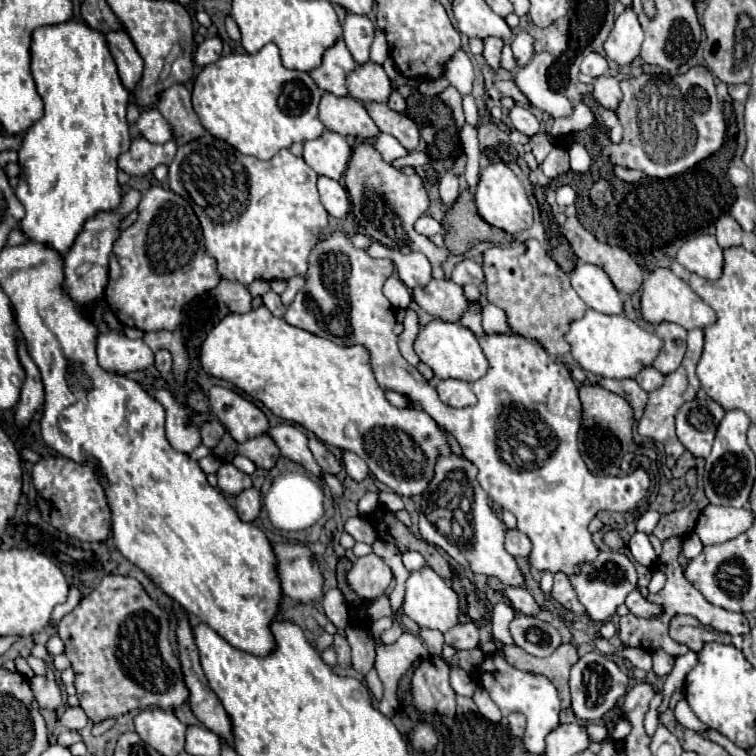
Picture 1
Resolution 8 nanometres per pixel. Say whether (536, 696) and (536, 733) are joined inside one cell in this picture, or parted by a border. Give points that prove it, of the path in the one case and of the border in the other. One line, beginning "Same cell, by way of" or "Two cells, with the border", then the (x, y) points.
Same cell, by way of (536, 715)

